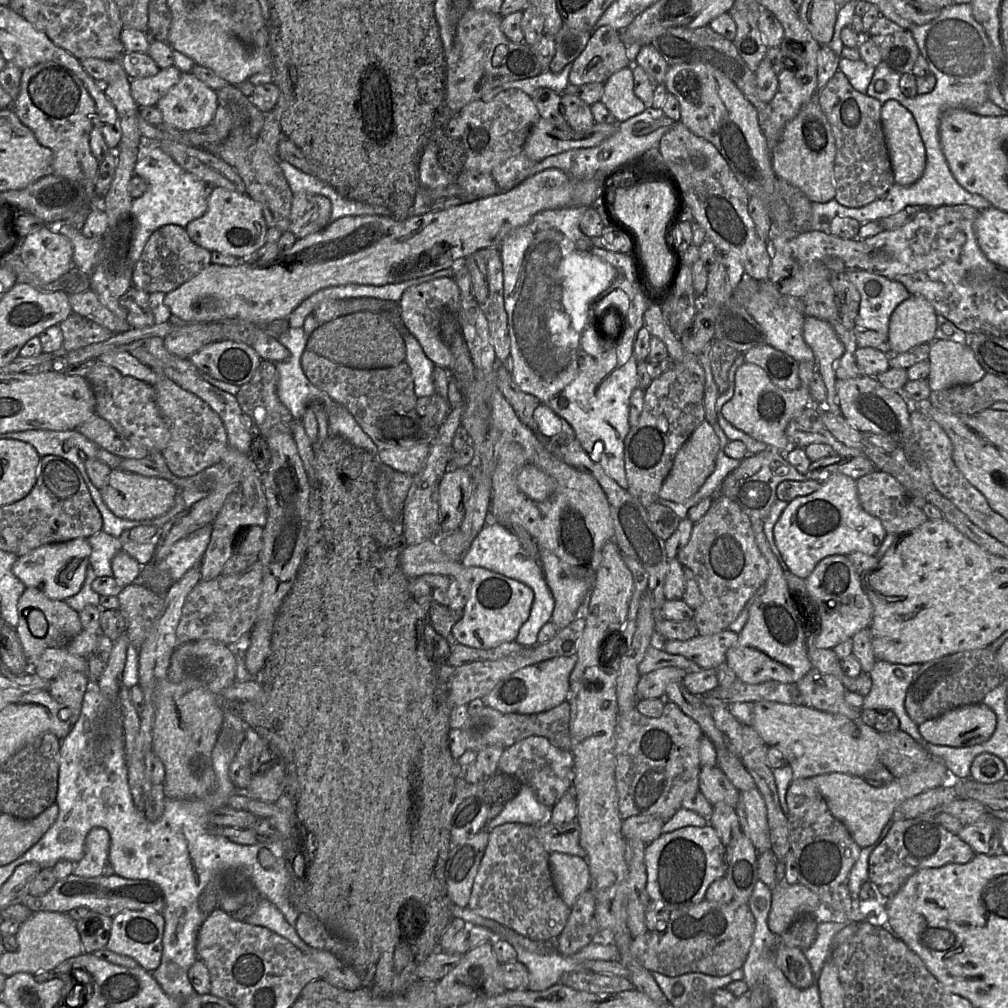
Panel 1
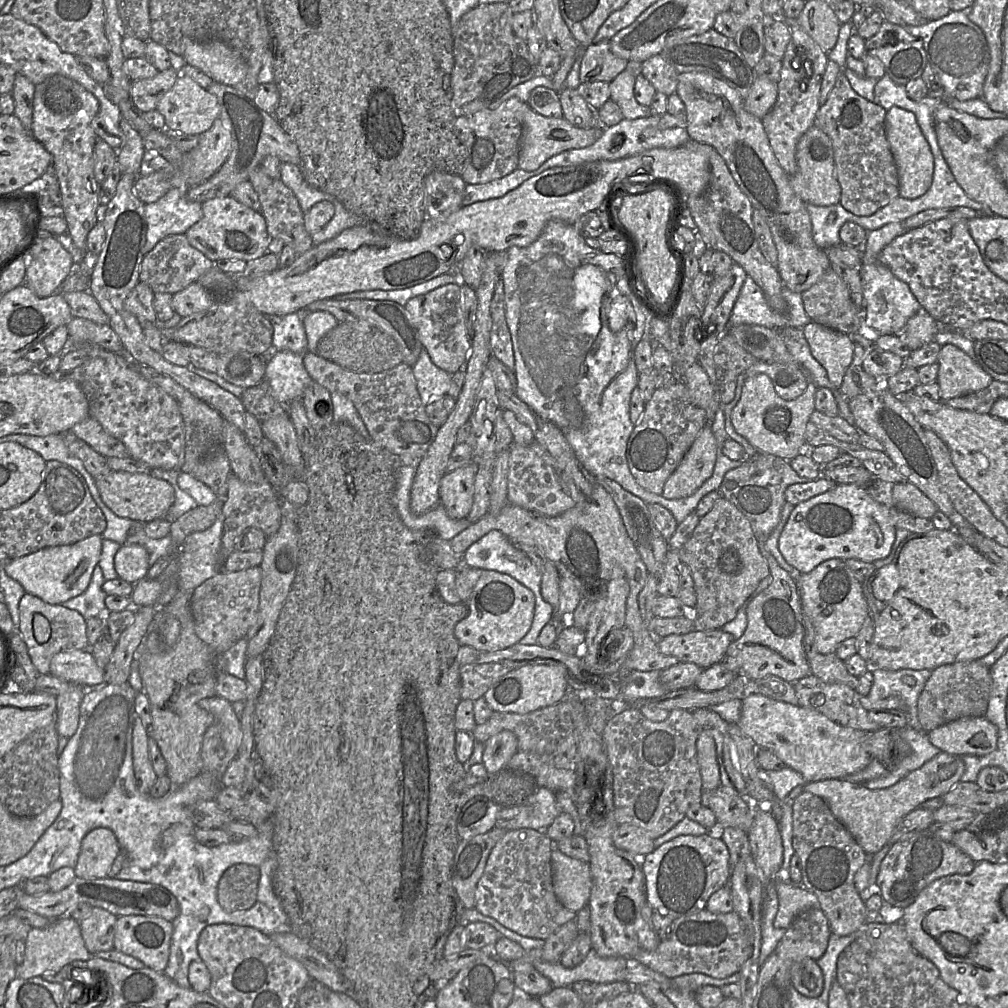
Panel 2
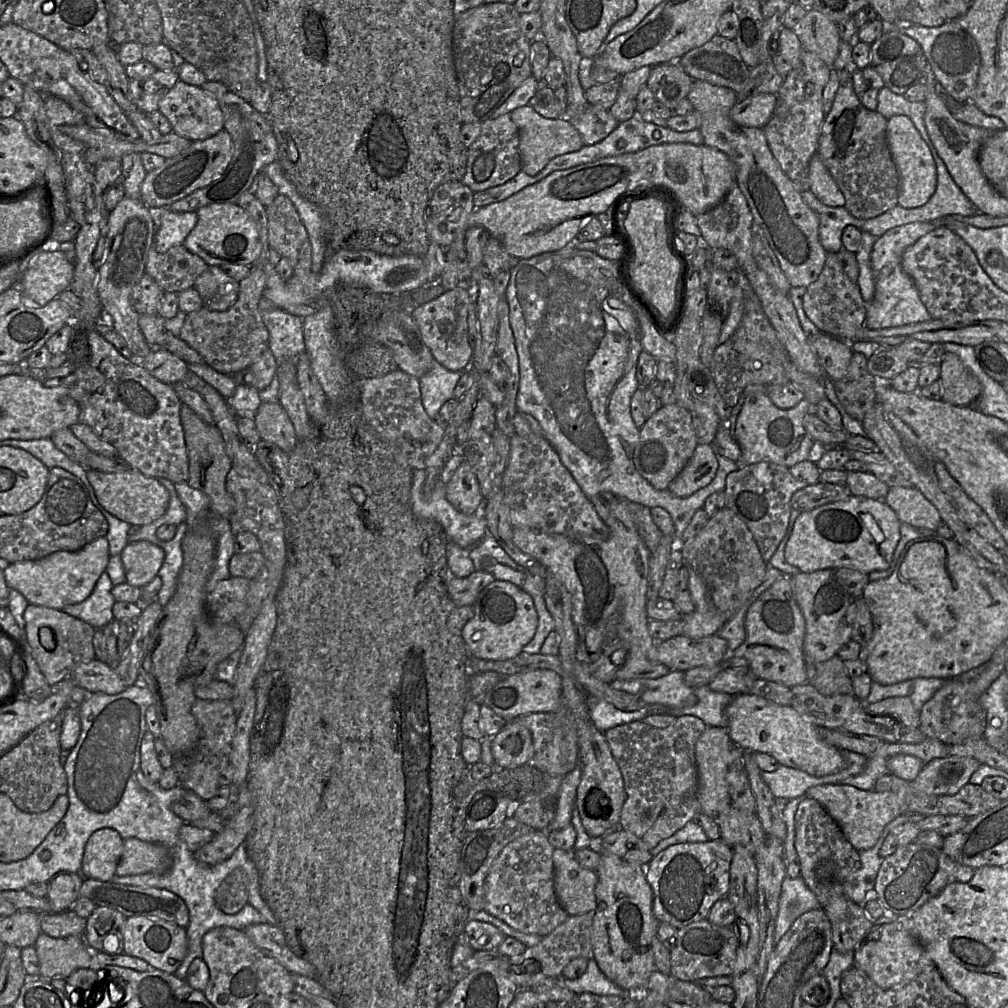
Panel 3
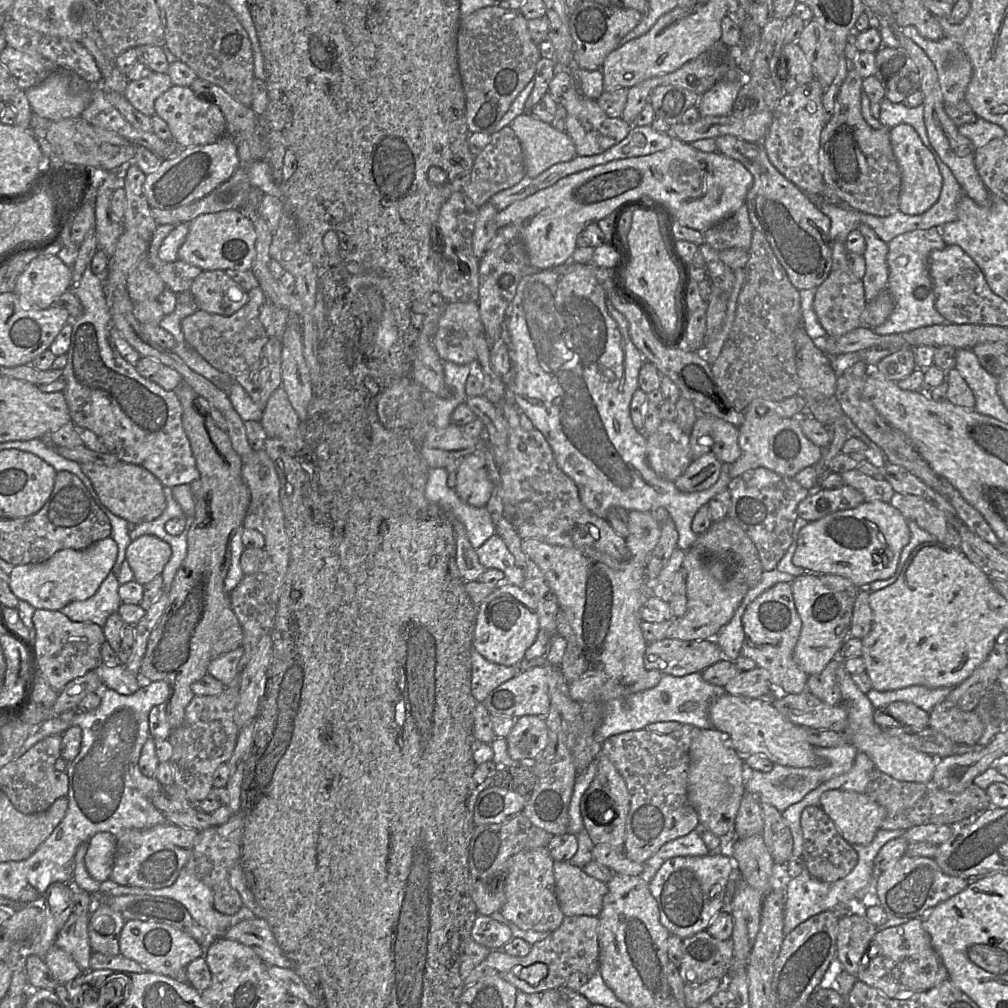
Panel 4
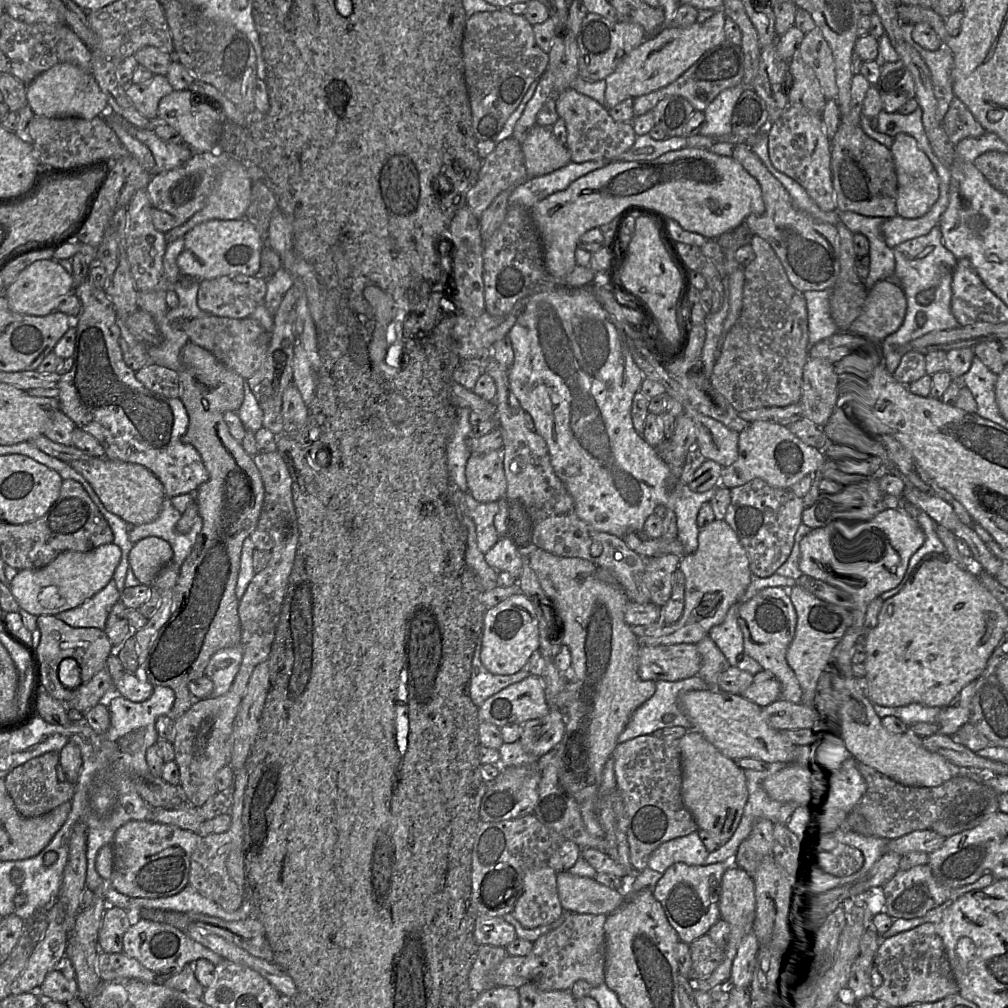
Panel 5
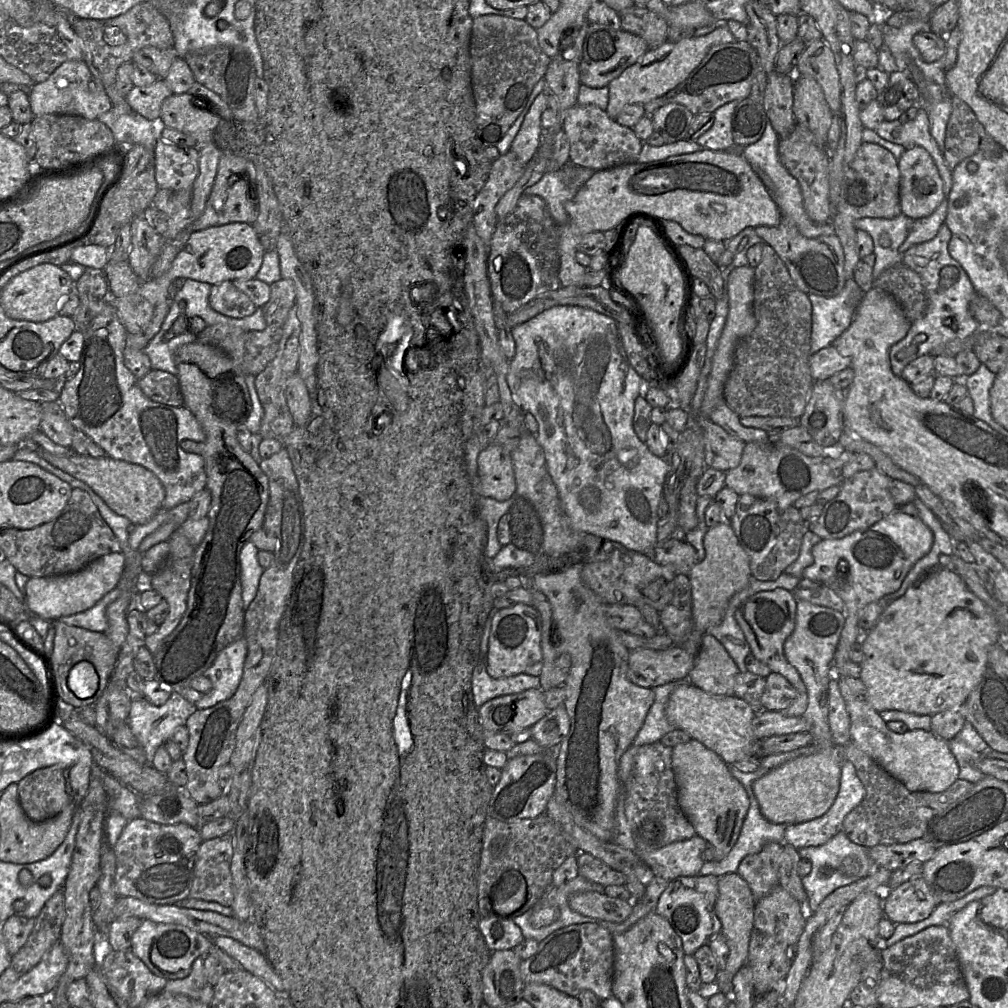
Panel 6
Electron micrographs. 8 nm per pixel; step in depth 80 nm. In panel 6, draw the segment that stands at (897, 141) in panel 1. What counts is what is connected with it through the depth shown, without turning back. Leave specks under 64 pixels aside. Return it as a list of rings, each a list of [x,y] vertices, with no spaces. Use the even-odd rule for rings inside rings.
[[[922,147],[907,148],[898,160],[901,214],[912,220],[931,215],[944,199],[943,181]]]

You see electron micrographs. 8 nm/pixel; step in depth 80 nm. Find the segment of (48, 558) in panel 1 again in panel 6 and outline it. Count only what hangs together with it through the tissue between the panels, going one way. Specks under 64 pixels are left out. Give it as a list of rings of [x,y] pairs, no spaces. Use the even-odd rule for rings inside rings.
[[[121,552],[104,555],[82,570],[61,576],[29,578],[25,585],[25,604],[43,620],[57,621],[62,616],[83,612],[94,606],[118,585],[124,568]]]

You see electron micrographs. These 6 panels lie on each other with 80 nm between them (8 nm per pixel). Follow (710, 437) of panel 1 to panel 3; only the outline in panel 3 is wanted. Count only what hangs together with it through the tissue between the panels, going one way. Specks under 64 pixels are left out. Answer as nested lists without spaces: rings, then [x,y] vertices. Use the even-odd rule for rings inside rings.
[[[698,444],[684,469],[670,483],[668,490],[676,497],[688,497],[714,479],[718,460],[710,444]]]

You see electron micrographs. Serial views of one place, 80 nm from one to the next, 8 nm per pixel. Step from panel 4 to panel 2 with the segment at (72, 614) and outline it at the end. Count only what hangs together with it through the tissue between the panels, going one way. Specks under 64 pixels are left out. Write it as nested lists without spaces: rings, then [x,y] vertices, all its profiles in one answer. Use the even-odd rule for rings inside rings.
[[[97,565],[87,589],[77,597],[63,602],[62,605],[71,610],[76,610],[85,619],[92,617],[103,618],[109,612],[105,606],[105,598],[107,595],[102,589],[104,582],[105,579],[102,570]]]

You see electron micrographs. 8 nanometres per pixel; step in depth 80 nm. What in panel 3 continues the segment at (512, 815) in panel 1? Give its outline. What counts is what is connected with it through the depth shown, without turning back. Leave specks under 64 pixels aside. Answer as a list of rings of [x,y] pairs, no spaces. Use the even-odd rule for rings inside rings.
[[[579,765],[564,776],[559,790],[555,817],[547,830],[559,830],[571,824],[571,814],[575,808],[577,787],[580,780],[581,768]]]

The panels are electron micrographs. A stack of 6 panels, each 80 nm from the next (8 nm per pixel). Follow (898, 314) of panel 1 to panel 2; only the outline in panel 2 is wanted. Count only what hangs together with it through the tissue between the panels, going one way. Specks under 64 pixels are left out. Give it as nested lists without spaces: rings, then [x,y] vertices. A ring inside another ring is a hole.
[[[921,309],[907,321],[899,332],[899,337],[910,350],[914,351],[932,342],[938,330],[938,323],[927,311]]]

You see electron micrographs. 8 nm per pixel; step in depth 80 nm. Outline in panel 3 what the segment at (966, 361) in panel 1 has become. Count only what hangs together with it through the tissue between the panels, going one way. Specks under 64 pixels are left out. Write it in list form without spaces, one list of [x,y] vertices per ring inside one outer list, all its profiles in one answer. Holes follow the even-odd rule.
[[[947,352],[940,363],[942,400],[956,406],[969,407],[976,404],[981,394],[981,384],[966,368],[960,358]]]

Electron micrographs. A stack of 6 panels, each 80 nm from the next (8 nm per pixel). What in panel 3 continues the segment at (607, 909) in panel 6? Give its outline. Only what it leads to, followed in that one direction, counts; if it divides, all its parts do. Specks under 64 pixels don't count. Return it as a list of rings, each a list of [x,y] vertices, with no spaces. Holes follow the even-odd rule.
[[[554,849],[554,891],[559,904],[569,916],[592,912],[597,902],[597,875],[582,867],[574,858],[573,850]]]

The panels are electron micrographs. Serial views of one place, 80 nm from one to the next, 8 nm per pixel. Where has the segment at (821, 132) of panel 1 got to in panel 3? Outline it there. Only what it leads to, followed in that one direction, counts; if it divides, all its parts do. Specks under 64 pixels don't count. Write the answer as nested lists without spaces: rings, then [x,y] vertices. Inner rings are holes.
[[[817,153],[809,162],[808,181],[809,190],[823,204],[831,207],[845,206],[843,193]]]

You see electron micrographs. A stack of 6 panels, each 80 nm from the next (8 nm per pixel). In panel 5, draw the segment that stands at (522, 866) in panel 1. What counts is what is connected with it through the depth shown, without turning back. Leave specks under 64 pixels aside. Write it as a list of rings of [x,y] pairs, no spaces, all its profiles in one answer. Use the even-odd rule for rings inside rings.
[[[548,865],[528,870],[512,916],[525,928],[534,929],[552,924],[562,913],[556,872]]]

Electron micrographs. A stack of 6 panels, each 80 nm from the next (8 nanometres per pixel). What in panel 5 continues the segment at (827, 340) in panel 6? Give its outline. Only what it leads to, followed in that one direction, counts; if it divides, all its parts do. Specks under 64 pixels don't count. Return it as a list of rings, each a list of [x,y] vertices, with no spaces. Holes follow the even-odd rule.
[[[831,290],[803,292],[808,314],[808,339],[810,347],[838,332],[831,316]]]

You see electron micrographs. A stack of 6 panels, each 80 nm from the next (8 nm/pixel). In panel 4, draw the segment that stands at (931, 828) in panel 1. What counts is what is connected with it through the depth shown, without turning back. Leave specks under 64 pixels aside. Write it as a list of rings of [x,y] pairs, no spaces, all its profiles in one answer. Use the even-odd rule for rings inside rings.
[[[903,855],[875,878],[880,905],[889,916],[916,919],[968,887],[983,875],[962,879],[942,872],[934,858]]]

